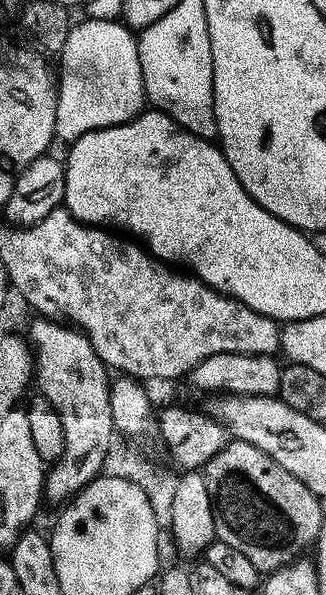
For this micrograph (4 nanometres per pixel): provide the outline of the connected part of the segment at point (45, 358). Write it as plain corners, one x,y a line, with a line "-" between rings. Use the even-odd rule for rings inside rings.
58,319
31,320
29,344
36,366
37,392
52,403
64,427
65,445
58,460
49,466
44,497
49,501
66,503
89,481
102,473
108,441
115,435
110,398
111,378
106,378
108,366
96,355
85,333

